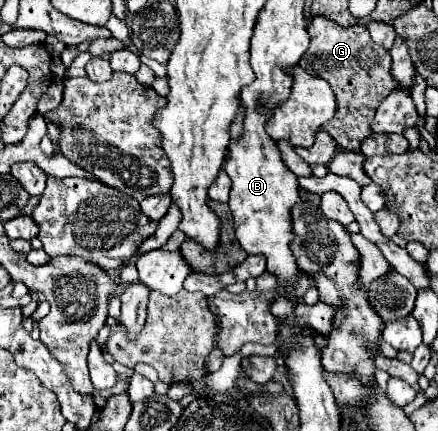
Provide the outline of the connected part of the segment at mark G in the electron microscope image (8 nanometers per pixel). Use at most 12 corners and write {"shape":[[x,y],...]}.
{"shape":[[308,27],[300,67],[328,81],[336,115],[322,129],[360,151],[396,89],[390,53],[366,27]]}

